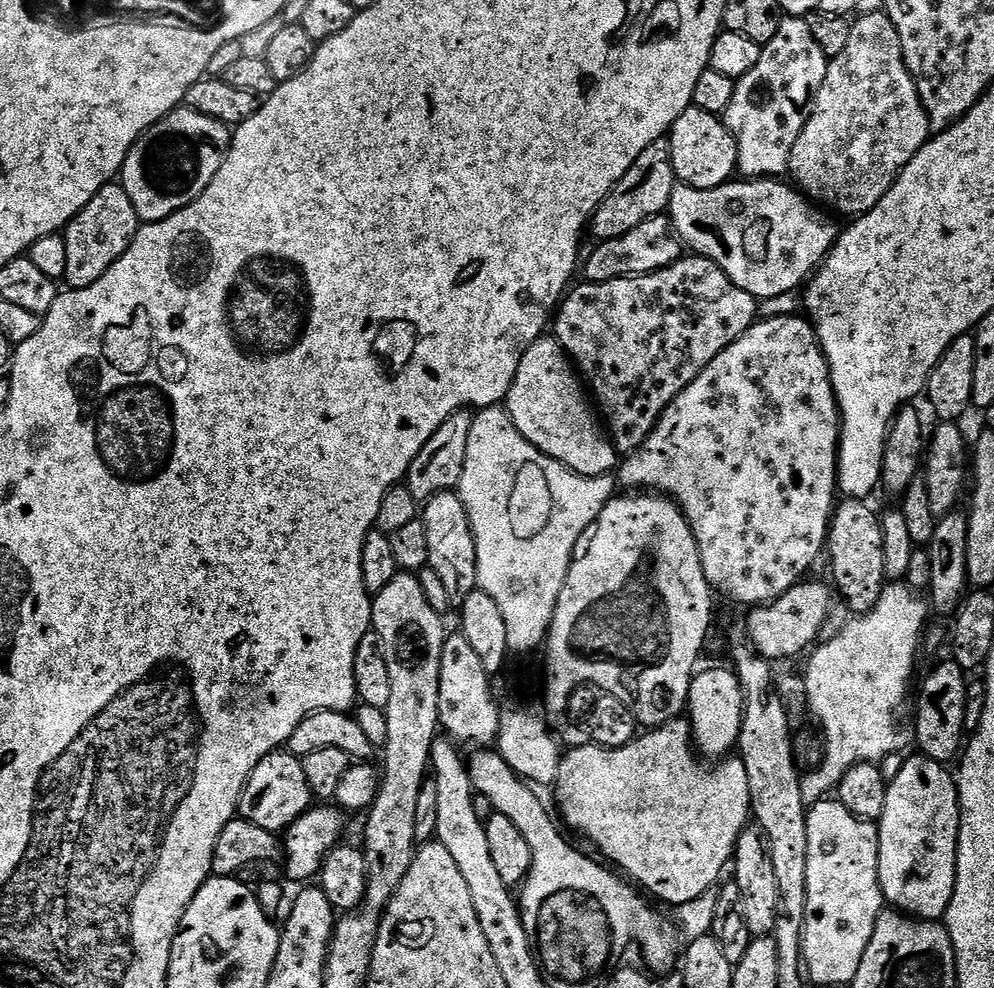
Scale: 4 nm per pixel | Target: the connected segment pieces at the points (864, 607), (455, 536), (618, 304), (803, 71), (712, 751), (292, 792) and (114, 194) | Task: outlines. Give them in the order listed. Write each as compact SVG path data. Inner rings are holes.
M844 498L835 505L832 523L828 526L826 560L832 567L835 591L848 603L852 614L863 614L878 606L886 583L886 558L882 555L881 517L860 498ZM840 591L840 592L839 592Z
M459 491L434 494L434 498L423 501L422 519L426 526L426 539L430 546L428 567L438 574L449 595L452 606L459 606L470 598L472 592L477 591L478 585L478 554L474 534L470 526L470 518L466 514L466 506L462 502Z
M699 254L685 255L670 266L645 276L623 276L601 284L578 284L563 297L555 313L554 336L586 381L612 445L621 457L637 452L660 421L666 406L670 406L670 402L674 402L674 398L682 394L722 350L726 350L726 346L733 344L758 320L756 297L734 286L714 261Z
M781 19L778 34L761 47L758 66L736 81L734 98L722 117L736 139L736 167L741 177L762 180L780 178L788 172L794 142L798 142L798 134L810 118L812 101L822 90L829 59L822 46L814 42L807 19Z
M697 671L692 678L687 719L692 725L692 738L699 755L704 758L724 758L740 742L740 727L744 717L744 698L740 691L740 680L735 671L703 672Z
M277 750L266 754L250 774L246 786L240 795L239 819L254 822L262 830L277 834L289 828L302 813L313 807L314 797L306 782L306 770L301 757L292 755L287 750Z
M113 182L102 186L90 202L86 202L83 210L68 223L62 235L66 242L66 274L63 283L69 289L89 288L126 254L130 242L134 242L136 232L141 226L140 215L134 210L134 202L130 202L130 194L126 194L123 183Z

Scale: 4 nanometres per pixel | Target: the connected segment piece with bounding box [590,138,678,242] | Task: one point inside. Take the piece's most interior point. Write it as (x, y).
(644, 192)

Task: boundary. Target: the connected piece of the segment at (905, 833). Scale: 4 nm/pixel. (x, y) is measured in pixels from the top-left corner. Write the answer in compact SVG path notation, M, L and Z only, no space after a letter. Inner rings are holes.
M915 754L896 776L896 784L889 787L890 820L892 816L892 848L881 847L878 854L878 878L885 901L893 909L921 920L939 921L950 906L956 885L956 851L960 833L960 799L953 773L923 754Z

